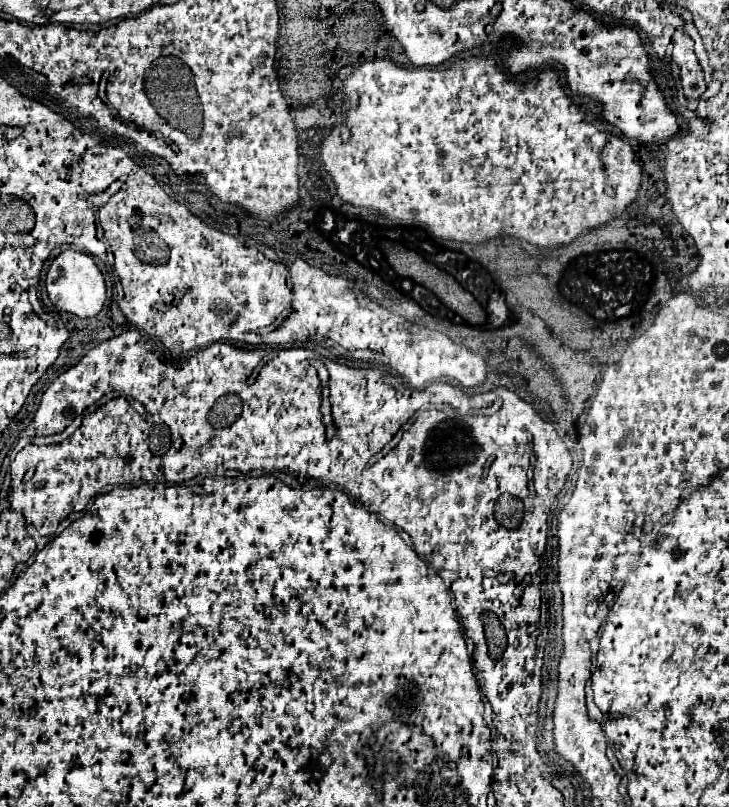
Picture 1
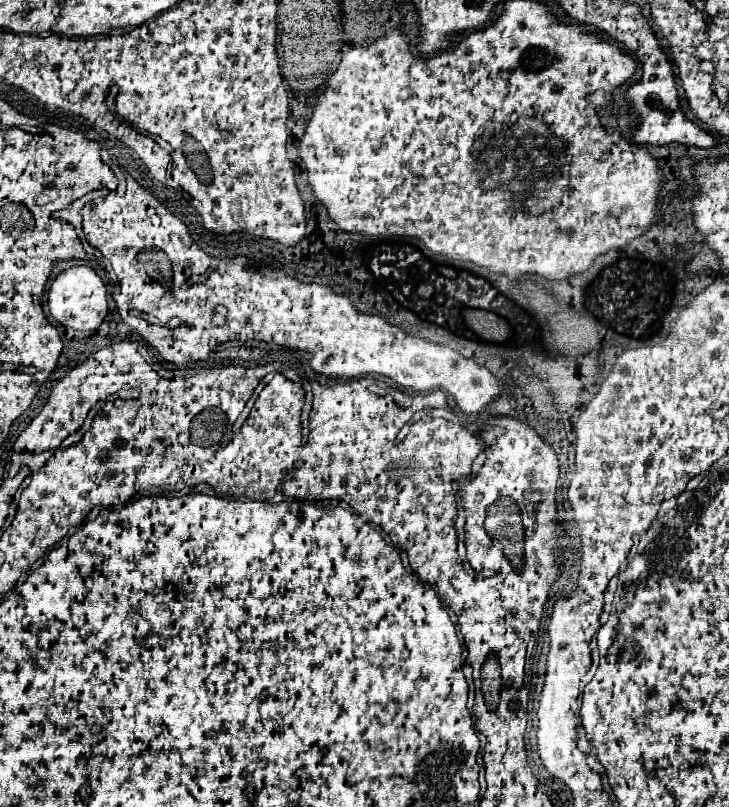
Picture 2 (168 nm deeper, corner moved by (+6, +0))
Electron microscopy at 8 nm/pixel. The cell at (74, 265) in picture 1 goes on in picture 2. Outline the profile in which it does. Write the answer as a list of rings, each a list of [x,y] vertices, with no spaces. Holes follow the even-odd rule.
[[[72,266],[64,274],[60,274],[50,290],[48,290],[48,308],[50,314],[68,328],[80,330],[80,332],[90,332],[98,330],[98,326],[104,322],[108,314],[108,302],[106,302],[106,286],[100,280],[100,276],[88,268],[88,266]]]

